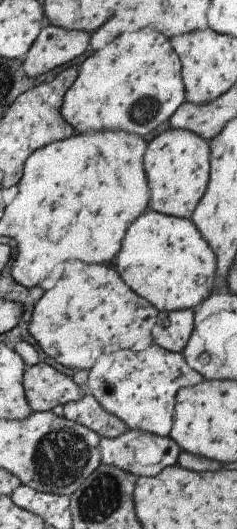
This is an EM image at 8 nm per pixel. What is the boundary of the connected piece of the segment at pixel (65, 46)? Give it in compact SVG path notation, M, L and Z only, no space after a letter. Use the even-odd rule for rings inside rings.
M46 22L23 57L24 73L37 77L53 71L55 67L61 67L83 55L90 47L89 42L90 35L83 30L68 30Z

